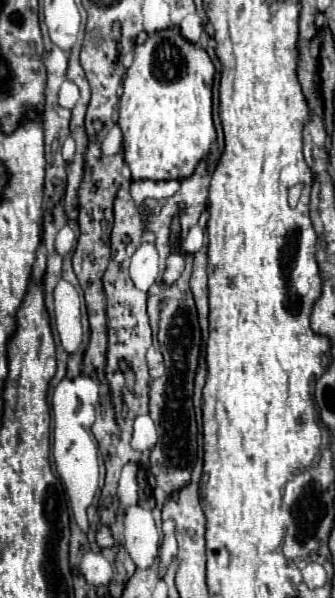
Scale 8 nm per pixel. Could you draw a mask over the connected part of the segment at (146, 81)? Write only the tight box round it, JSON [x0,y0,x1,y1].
[118,27,216,179]

